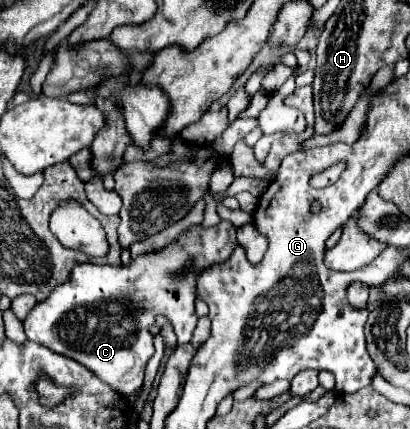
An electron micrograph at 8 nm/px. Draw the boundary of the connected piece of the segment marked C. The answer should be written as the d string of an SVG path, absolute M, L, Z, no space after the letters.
M221 220L213 228L203 228L201 224L189 228L169 248L163 248L161 252L155 252L151 256L139 256L131 262L131 266L113 268L113 266L77 264L71 272L71 280L67 280L63 286L57 286L47 300L39 302L31 310L31 314L23 322L25 334L31 342L43 344L53 352L73 358L85 368L91 368L91 372L95 372L99 380L109 384L111 390L119 392L119 396L133 394L135 390L141 388L145 366L153 356L153 336L149 334L149 326L155 322L155 316L163 314L169 322L173 322L178 345L189 343L197 326L197 314L193 308L195 276L201 270L209 268L211 264L227 260L227 256L231 256L235 246L237 246L235 226L231 222Z

